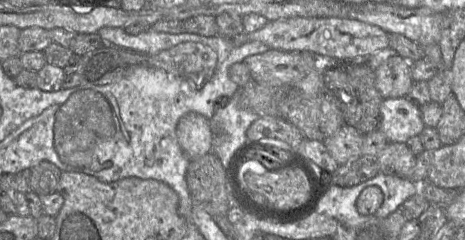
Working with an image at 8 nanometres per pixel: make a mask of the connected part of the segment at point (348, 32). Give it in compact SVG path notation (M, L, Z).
M292 17L268 21L257 31L243 32L231 39L234 46L241 46L250 41L259 41L275 50L308 51L335 58L340 62L356 62L366 60L378 50L388 48L389 33L378 26L354 19Z

